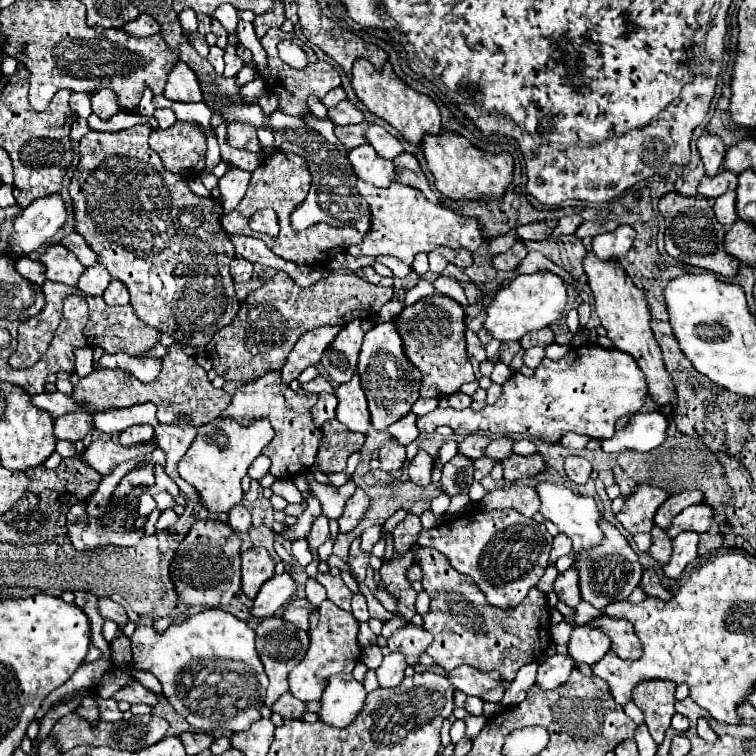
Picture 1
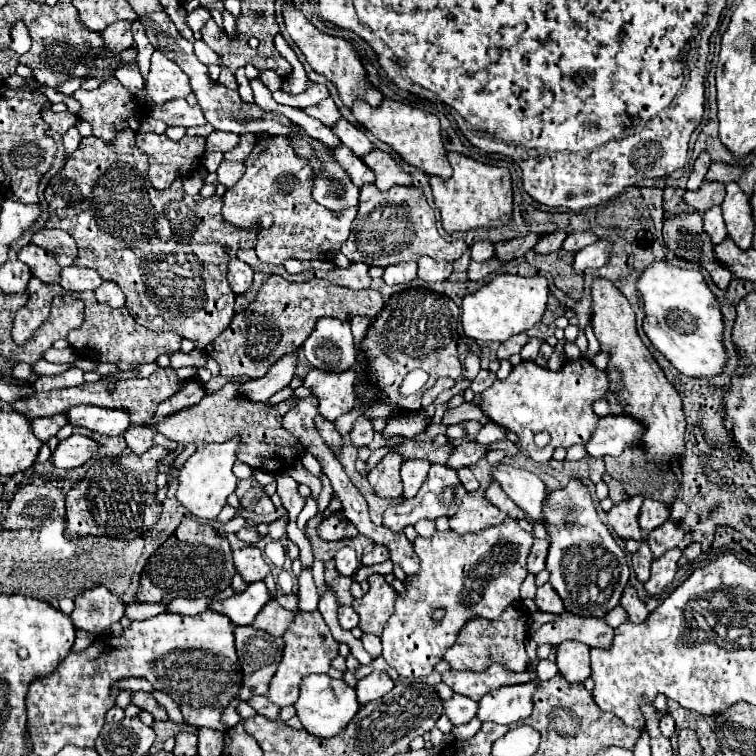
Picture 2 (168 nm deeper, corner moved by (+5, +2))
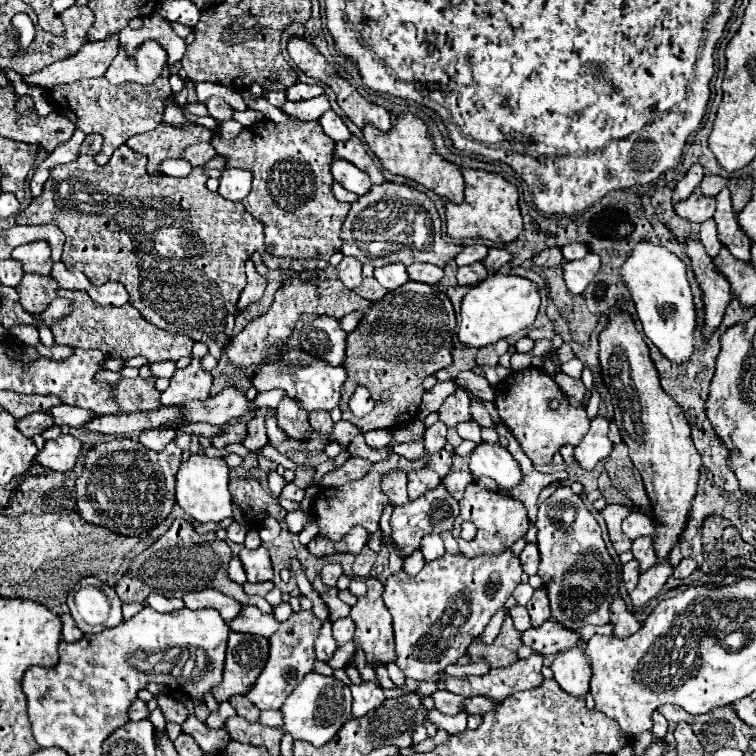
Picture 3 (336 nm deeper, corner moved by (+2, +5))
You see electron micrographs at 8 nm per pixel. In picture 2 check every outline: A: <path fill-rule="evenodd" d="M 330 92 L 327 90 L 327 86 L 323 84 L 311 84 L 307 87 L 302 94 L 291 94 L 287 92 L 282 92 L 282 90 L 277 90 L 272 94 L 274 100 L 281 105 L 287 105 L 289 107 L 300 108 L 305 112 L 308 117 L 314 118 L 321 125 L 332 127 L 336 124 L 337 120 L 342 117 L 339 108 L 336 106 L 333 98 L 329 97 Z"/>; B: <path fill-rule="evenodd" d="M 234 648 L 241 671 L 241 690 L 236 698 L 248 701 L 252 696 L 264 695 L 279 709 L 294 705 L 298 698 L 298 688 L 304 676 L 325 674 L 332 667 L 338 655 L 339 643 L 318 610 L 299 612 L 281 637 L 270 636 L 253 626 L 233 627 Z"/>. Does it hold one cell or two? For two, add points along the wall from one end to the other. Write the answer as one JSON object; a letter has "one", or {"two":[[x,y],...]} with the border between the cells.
{"A":{"two":[[328,97],[324,97],[313,105],[301,108]]},"B":{"two":[[281,637],[280,660],[269,680],[267,690],[263,694]]}}

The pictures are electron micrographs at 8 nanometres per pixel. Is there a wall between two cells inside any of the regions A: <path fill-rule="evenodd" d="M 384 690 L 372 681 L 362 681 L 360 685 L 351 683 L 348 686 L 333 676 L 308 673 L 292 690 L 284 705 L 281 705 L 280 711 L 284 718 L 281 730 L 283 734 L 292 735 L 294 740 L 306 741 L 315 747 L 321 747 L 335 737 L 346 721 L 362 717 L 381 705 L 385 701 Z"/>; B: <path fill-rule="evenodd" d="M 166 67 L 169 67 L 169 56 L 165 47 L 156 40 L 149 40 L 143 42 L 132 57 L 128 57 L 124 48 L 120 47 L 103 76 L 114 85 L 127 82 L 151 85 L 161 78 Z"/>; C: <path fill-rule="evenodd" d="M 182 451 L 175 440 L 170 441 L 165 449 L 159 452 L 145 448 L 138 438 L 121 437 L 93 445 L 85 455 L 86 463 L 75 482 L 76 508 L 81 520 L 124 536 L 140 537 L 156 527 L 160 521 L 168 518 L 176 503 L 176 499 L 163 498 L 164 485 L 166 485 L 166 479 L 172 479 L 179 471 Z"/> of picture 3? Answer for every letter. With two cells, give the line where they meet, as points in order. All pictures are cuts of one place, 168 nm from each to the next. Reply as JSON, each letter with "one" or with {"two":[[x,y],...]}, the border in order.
{"A":{"two":[[349,686],[352,697],[352,717]]},"B":"one","C":"one"}

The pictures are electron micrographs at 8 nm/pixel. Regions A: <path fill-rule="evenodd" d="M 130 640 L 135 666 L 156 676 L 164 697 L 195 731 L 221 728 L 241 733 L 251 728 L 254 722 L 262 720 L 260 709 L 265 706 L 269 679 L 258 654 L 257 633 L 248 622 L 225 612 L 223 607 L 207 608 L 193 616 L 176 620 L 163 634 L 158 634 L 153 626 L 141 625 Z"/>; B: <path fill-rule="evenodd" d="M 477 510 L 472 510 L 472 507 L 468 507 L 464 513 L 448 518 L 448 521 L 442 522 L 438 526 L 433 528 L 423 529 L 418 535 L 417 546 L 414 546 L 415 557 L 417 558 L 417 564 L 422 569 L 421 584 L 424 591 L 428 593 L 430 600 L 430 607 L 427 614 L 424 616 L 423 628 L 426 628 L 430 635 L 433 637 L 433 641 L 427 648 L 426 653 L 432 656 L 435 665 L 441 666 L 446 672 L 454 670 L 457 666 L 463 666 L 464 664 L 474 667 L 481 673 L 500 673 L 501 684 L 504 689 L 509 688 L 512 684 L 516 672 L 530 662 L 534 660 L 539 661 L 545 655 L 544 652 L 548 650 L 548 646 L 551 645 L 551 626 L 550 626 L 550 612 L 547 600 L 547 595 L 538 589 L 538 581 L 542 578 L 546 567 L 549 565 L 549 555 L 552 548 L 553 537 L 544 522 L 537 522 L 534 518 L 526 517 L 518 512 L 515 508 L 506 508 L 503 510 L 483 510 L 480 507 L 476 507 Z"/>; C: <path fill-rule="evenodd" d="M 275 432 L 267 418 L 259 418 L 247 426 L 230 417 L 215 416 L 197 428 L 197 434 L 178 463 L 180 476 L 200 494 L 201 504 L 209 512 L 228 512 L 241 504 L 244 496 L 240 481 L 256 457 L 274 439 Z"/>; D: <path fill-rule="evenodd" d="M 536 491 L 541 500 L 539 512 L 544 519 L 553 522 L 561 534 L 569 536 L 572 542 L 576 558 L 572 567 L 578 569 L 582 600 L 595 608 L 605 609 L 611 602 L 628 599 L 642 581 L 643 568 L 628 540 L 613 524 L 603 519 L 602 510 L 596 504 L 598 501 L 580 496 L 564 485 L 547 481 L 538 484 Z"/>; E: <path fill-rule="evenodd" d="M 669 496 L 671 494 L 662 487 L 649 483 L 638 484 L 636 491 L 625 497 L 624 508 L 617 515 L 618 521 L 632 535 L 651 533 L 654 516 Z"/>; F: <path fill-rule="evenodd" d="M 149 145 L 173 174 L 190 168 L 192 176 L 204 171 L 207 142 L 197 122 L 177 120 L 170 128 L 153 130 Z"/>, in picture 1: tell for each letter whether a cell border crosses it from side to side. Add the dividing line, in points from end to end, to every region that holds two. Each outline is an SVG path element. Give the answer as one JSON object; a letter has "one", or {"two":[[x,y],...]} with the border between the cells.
{"A":"one","B":{"two":[[417,545],[437,549],[455,569],[468,576],[494,605],[510,608],[536,586]]},"C":"one","D":{"two":[[602,518],[600,527],[604,539],[601,544],[590,552],[575,554]]},"E":"one","F":"one"}

